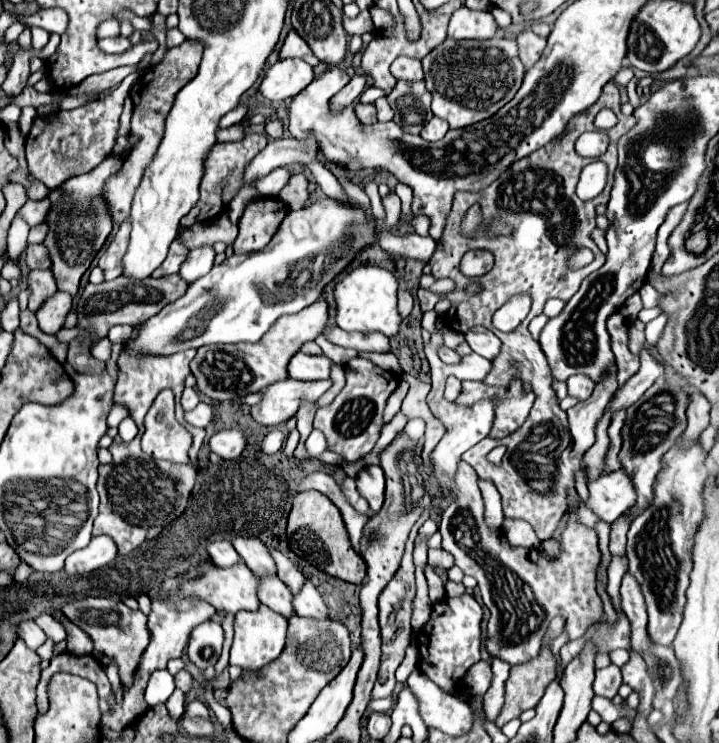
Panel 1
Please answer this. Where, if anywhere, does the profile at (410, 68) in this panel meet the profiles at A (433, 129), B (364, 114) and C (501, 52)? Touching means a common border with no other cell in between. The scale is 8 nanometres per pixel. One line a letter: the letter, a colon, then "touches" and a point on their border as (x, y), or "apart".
A: apart
B: apart
C: touches (422, 69)

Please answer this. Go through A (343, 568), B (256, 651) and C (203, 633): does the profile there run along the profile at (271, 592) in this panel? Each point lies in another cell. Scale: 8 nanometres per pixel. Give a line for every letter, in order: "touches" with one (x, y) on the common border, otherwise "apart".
A: apart
B: touches (274, 610)
C: apart

